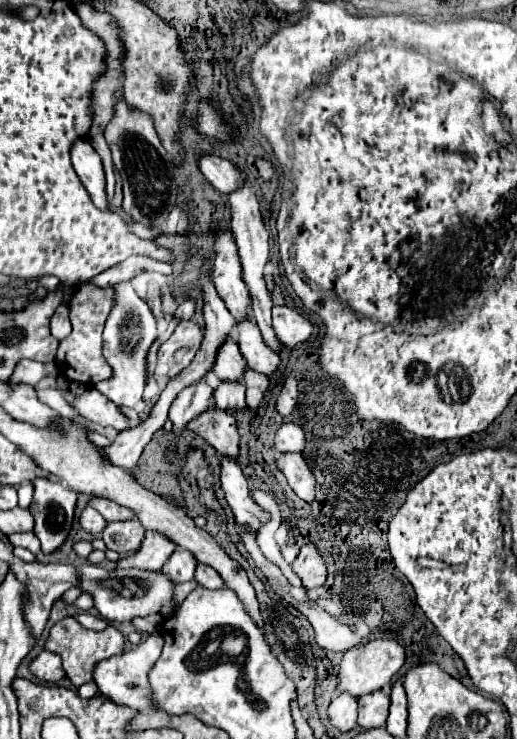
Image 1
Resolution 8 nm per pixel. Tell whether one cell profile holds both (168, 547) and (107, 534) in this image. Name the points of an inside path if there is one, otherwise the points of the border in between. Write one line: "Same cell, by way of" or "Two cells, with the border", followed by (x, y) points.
Two cells, with the border (120, 557), (133, 554), (136, 550), (138, 550), (140, 544), (142, 543), (142, 540), (144, 539), (145, 531)

